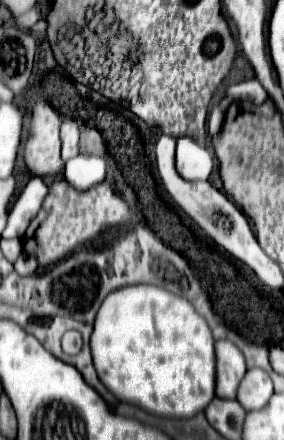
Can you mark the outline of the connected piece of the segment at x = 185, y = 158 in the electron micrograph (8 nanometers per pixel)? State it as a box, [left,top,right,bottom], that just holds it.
[177,136,213,180]

